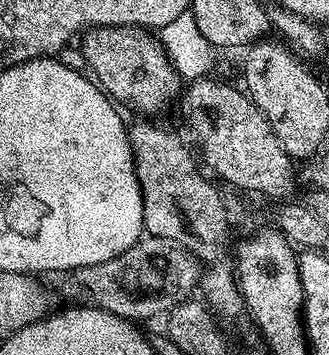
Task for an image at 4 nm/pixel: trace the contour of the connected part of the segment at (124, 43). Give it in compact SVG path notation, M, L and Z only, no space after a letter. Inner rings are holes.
M95 26L84 36L83 55L90 67L89 70L96 82L102 87L105 94L118 104L128 103L129 106L151 117L153 113L165 108L169 101L180 94L183 87L182 78L173 68L160 40L148 30L139 26Z

